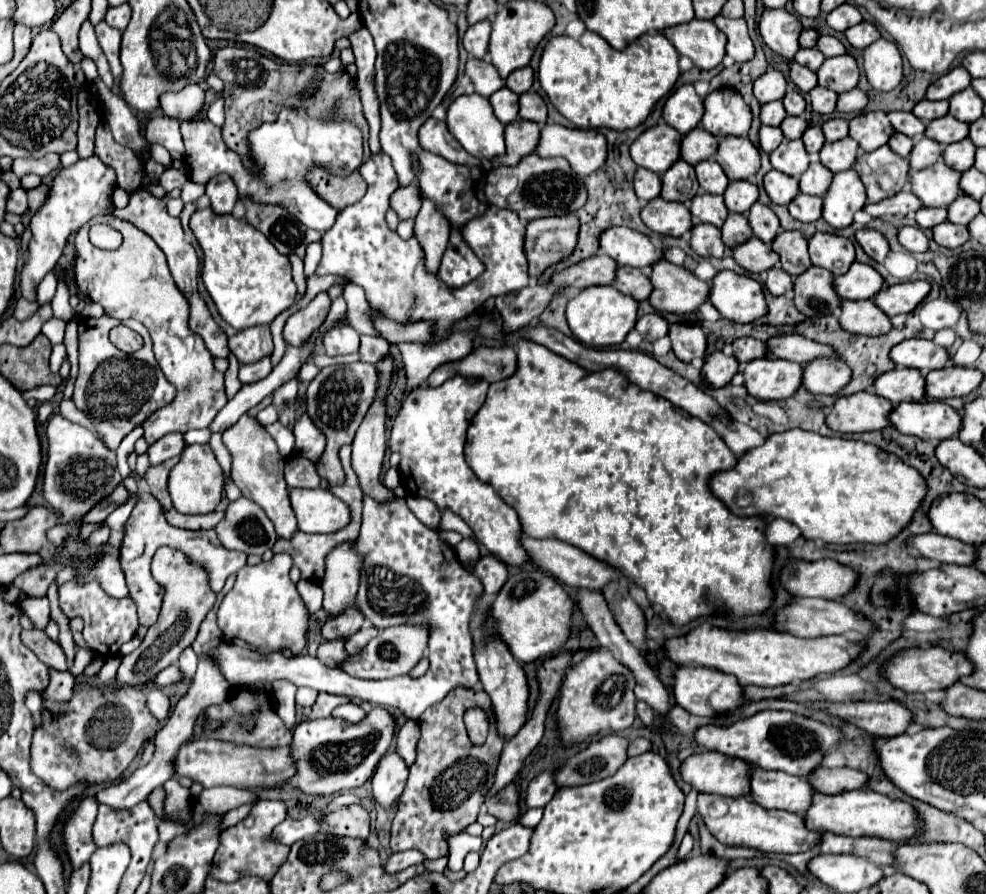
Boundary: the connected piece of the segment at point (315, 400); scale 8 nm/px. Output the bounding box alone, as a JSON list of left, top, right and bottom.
[306,362,378,484]

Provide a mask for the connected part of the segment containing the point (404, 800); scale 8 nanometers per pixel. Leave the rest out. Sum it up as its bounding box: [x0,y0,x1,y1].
[390,690,504,858]

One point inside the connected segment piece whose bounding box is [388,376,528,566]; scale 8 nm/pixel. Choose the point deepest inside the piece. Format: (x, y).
(429, 433)

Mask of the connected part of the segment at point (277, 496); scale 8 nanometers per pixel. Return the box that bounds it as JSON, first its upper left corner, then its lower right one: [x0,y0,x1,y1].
[222,414,298,538]

